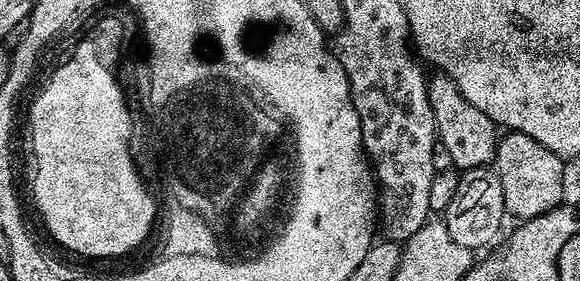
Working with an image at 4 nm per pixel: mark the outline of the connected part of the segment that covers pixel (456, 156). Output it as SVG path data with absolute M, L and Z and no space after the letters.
M434 72L432 76L427 81L427 99L431 103L433 121L437 124L437 139L443 143L443 147L447 147L447 155L451 155L453 168L464 171L492 166L499 140L498 126L487 119L487 115L483 115L479 107L471 107L471 103L463 99L459 87L455 87L447 74Z

